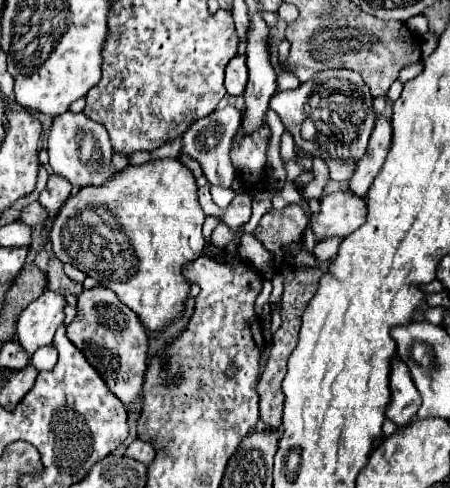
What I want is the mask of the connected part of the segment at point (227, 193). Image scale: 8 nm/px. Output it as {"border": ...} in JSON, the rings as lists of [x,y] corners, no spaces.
{"border":[[[210,186],[210,194],[212,194],[212,200],[220,208],[226,208],[234,200],[234,196],[236,196],[236,192],[232,188],[216,188],[216,186]]]}

